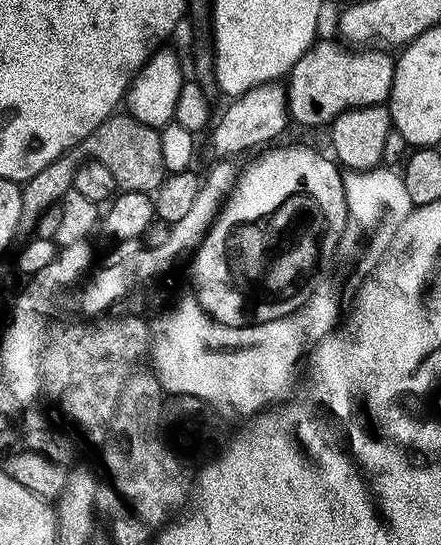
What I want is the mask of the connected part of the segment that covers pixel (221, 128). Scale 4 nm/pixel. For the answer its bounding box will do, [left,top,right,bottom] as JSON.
[211,83,289,158]

